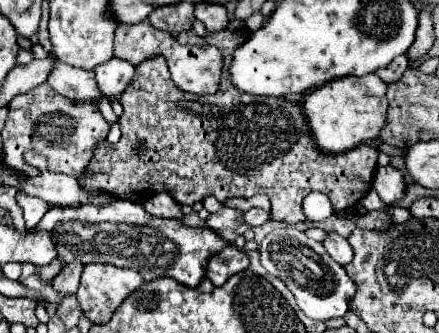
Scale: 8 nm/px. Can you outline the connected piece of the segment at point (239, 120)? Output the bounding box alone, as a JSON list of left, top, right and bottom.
[79,30,377,224]

